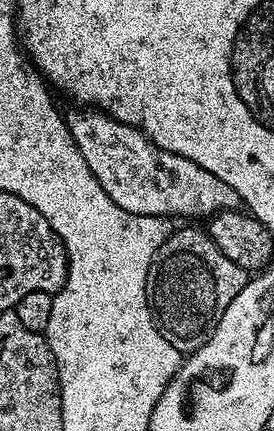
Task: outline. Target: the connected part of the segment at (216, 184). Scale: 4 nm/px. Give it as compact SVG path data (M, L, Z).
M96 109L81 111L68 112L69 132L79 153L83 153L83 161L87 161L87 169L91 169L95 181L103 185L103 193L107 193L107 197L111 197L111 201L115 201L119 209L127 209L127 213L181 219L177 221L201 221L197 219L205 221L218 215L220 211L236 211L242 206L242 201L235 193L235 189L219 181L215 173L207 173L203 165L195 165L195 161L187 157L179 157L167 149L159 149L159 145L155 145L139 129L120 123L117 119L112 119L111 116Z

